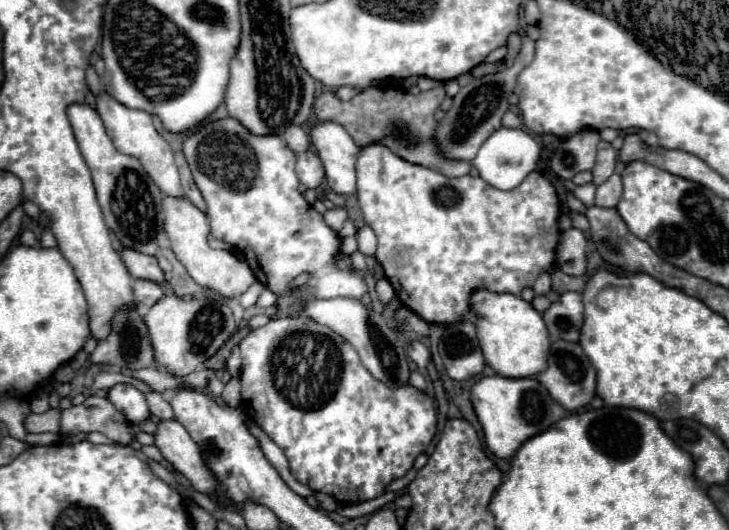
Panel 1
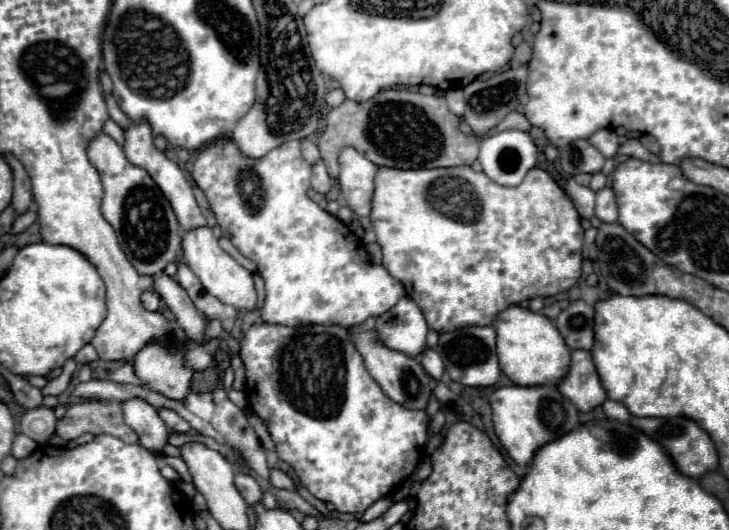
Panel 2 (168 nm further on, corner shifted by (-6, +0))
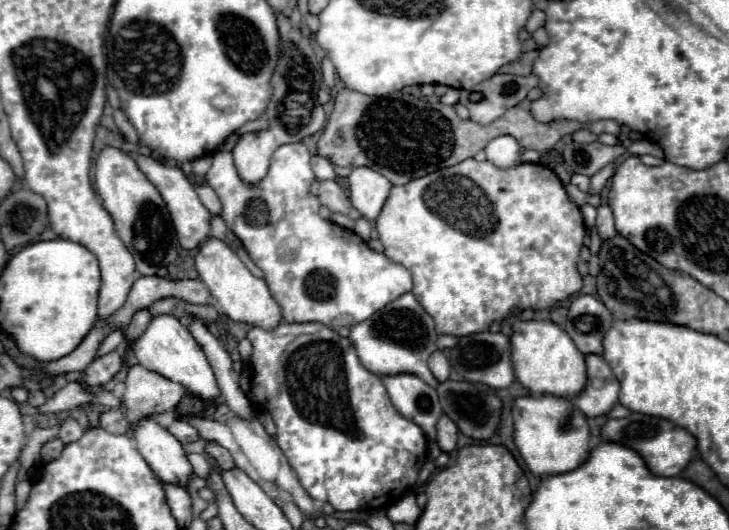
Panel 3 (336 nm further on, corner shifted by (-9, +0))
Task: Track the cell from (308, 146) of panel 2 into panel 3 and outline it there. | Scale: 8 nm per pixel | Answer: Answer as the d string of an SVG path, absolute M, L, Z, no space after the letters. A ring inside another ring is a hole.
M318 154L312 156L312 170L314 170L314 174L316 174L318 180L334 180L336 178L332 162L326 160L326 158L322 158L322 156L318 156Z

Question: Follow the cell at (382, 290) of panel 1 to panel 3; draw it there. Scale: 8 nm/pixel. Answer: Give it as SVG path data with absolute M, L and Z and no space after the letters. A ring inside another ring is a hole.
M302 142L280 146L272 154L268 174L256 188L248 188L236 174L232 152L214 154L214 162L206 174L206 182L222 200L222 220L242 240L256 266L264 272L264 280L274 300L282 306L284 322L322 322L332 330L338 330L342 326L350 328L352 324L358 324L360 320L366 320L368 316L384 308L384 304L396 300L396 296L412 290L412 276L402 264L388 260L380 252L374 252L354 232L326 222L320 216L318 198L310 192L310 186L314 182L310 152ZM252 212L258 212L260 218L252 218Z

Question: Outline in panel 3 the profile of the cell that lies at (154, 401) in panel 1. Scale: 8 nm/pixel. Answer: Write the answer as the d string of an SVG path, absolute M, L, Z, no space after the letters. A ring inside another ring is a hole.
M174 420L170 426L168 426L168 432L178 438L182 444L188 444L188 442L196 442L200 436L196 432L196 428L192 424L188 424L186 420Z

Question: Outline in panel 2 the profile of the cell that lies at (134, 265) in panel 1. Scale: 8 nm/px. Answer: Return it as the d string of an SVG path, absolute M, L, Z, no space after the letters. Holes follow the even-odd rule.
M165 272L153 274L151 276L153 290L167 302L171 312L177 318L177 324L185 330L185 334L197 342L203 340L203 330L205 330L205 316L195 308L187 292L181 288L177 280L167 276Z

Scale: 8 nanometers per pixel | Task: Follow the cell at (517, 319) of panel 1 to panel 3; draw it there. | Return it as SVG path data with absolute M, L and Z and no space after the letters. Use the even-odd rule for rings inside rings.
M548 320L516 322L512 340L512 364L516 368L518 382L536 396L578 396L586 386L586 362L584 354L572 344L572 338L562 326Z

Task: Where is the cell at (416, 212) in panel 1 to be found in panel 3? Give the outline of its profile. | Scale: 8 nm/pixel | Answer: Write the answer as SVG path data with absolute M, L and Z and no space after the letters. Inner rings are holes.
M468 158L456 166L450 168L442 168L440 172L432 172L428 176L416 178L412 182L408 182L406 186L394 186L378 220L376 220L376 230L380 234L380 242L384 244L384 254L394 260L404 264L414 280L414 288L412 294L416 296L416 300L420 302L420 306L436 320L436 332L438 334L454 334L454 336L468 336L468 334L478 334L478 332L486 332L490 328L492 322L496 320L504 320L512 310L548 310L558 302L564 302L566 298L570 298L572 294L576 294L582 288L582 276L576 270L578 264L578 256L584 244L584 236L586 236L586 228L584 228L584 220L580 214L580 208L568 198L560 178L546 166L542 164L518 164L512 168L498 168L494 166L490 160L474 160Z

